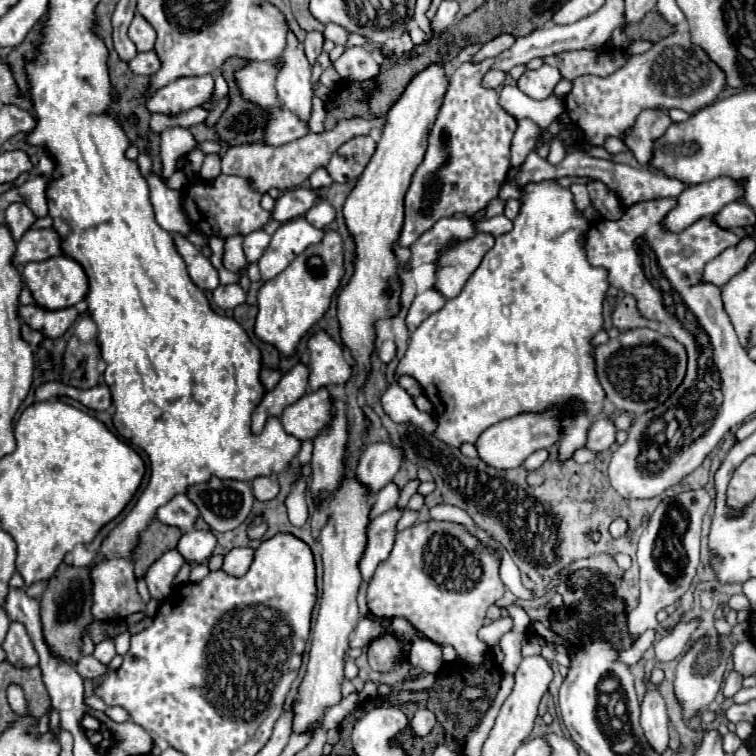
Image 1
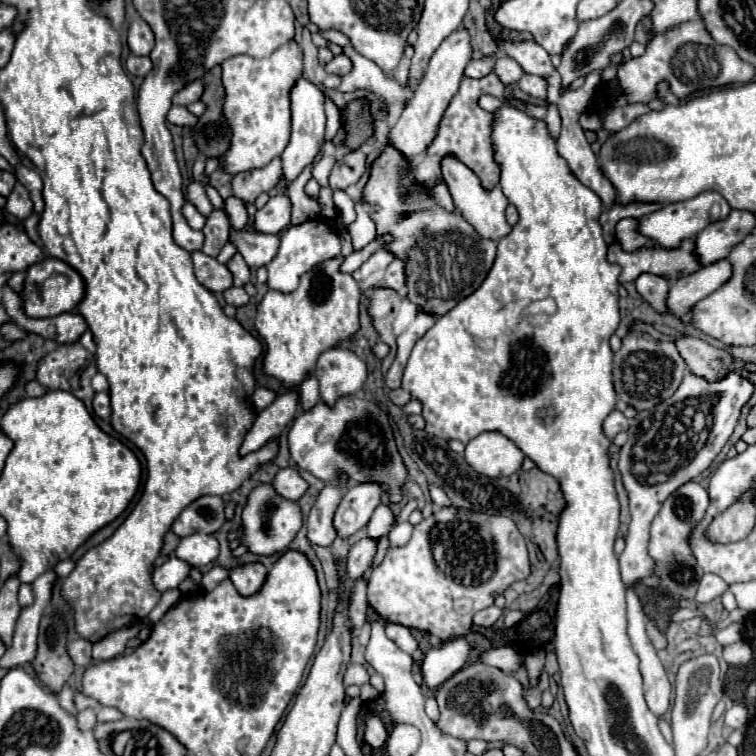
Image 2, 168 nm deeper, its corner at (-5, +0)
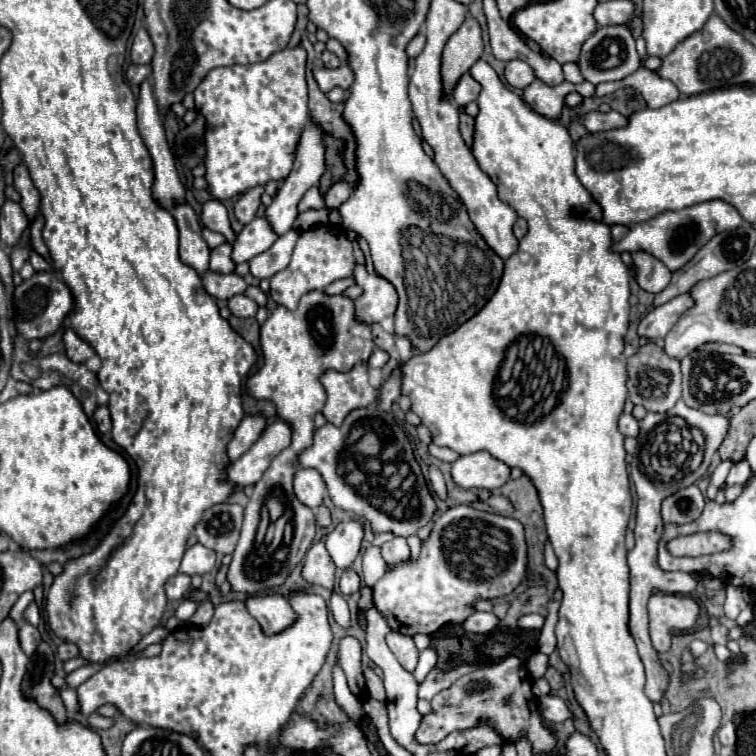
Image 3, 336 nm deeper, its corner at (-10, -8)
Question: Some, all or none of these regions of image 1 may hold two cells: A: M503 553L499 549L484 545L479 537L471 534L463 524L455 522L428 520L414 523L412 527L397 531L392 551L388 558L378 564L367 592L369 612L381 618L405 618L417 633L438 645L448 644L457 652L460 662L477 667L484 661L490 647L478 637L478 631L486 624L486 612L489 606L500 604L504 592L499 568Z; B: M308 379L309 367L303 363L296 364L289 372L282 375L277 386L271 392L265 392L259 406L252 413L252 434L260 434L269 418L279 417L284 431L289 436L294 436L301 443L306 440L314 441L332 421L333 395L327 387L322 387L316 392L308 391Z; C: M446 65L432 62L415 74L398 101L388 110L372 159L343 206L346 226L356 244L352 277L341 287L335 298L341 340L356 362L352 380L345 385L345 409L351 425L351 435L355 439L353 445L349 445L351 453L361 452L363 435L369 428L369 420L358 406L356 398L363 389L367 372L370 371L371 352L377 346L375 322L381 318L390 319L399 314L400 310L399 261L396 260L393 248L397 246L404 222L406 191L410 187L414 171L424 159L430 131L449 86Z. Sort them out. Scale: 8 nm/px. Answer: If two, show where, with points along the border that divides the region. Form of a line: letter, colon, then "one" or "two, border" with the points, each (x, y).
A: one
B: two, border (308, 392), (288, 405), (279, 417)
C: one

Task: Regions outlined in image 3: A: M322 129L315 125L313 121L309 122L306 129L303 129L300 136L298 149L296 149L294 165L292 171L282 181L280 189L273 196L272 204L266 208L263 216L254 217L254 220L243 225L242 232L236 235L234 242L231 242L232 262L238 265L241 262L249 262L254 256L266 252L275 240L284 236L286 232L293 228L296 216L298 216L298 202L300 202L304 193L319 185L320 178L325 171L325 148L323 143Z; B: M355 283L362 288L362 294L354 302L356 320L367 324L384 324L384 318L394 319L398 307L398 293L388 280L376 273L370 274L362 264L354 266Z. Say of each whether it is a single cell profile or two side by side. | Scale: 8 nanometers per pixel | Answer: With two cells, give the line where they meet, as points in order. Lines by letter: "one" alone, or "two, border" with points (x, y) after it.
A: two, border (263, 215), (269, 227), (279, 236)
B: one

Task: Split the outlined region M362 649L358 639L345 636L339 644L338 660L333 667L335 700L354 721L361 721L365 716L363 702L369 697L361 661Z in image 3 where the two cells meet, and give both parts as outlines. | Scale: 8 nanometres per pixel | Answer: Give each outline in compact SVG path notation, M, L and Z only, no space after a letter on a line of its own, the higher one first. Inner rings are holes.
M345 636L339 644L339 655L337 663L341 666L348 683L350 692L363 703L369 697L365 684L365 674L361 653L363 647L358 639L353 636Z
M338 663L333 667L333 692L337 704L343 708L349 719L361 721L361 717L365 716L363 703L348 689L346 676Z

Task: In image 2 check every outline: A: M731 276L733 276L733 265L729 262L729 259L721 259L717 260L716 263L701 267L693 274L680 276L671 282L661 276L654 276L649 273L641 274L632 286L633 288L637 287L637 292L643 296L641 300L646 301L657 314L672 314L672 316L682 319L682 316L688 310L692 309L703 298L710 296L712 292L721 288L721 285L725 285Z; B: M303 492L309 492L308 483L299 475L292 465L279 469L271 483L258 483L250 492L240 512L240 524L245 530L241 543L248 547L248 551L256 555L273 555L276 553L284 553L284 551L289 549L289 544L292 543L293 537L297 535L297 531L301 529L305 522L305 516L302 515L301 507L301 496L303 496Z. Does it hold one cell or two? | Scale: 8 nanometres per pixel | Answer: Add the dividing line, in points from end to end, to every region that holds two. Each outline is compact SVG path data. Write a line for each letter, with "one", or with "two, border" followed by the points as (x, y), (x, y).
A: two, border (671, 282), (665, 297), (666, 308), (671, 313)
B: two, border (270, 483), (286, 499), (300, 502)

